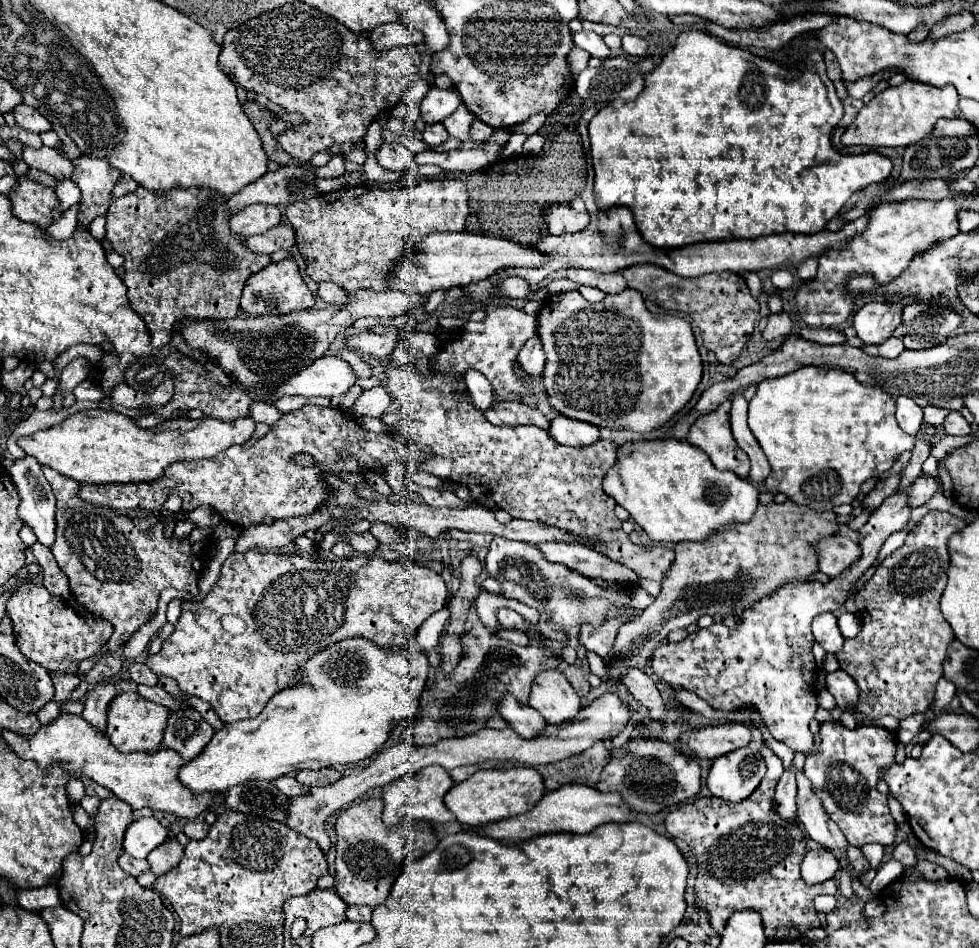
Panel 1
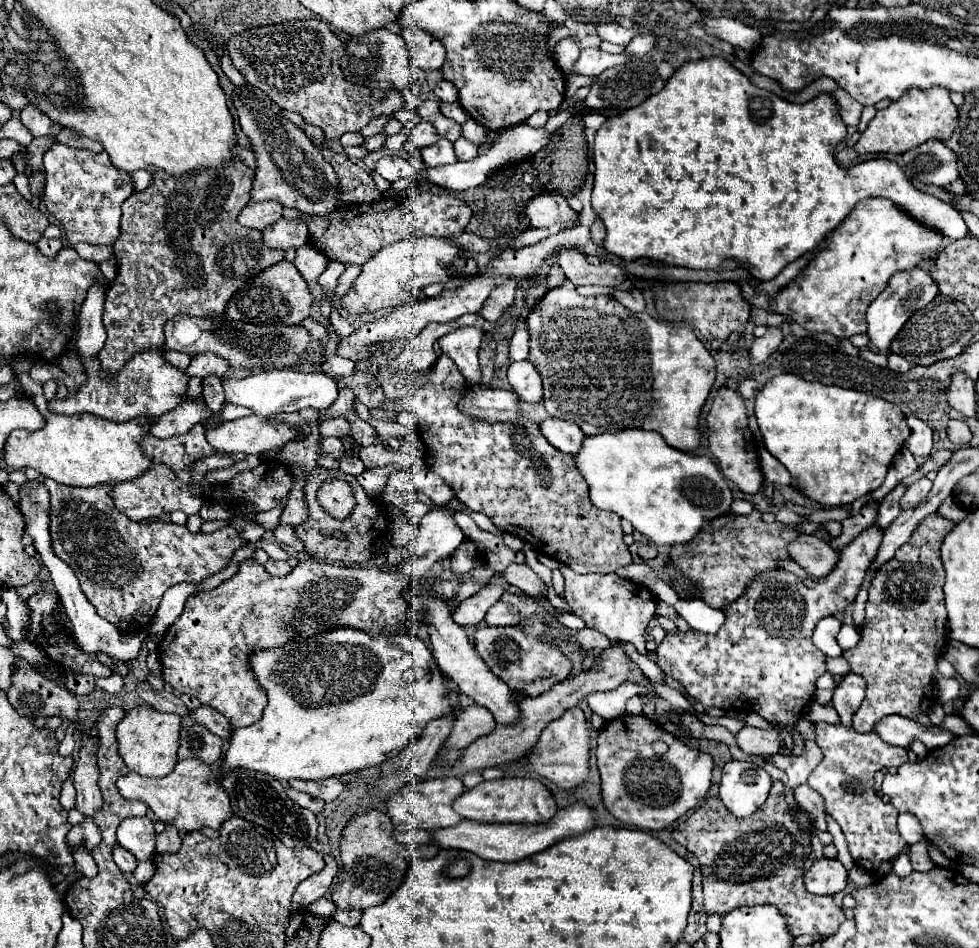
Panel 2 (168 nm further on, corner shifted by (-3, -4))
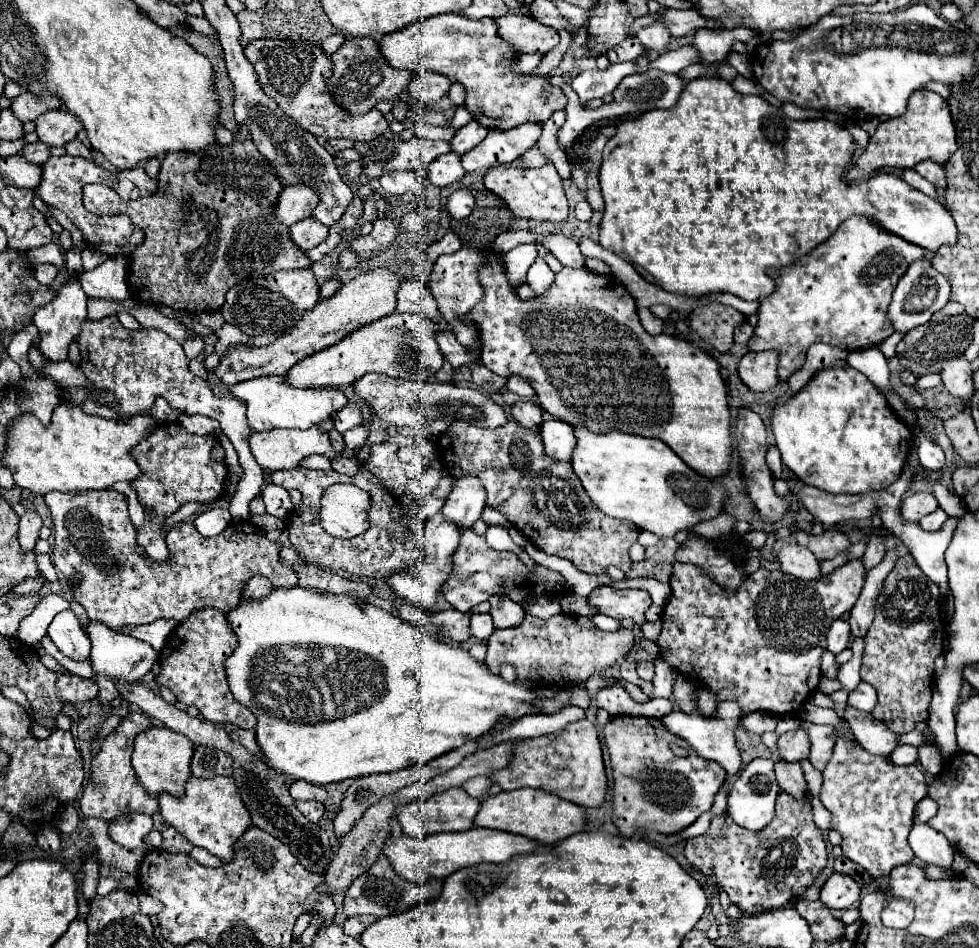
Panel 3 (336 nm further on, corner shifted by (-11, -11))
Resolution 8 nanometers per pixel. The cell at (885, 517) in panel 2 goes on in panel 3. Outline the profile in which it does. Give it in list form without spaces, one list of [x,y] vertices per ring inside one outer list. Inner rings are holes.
[[[872,533],[870,535],[870,541],[868,541],[868,549],[864,553],[864,563],[866,563],[866,569],[872,569],[874,563],[878,563],[878,559],[884,557],[886,553],[886,539],[884,535],[878,535],[878,533]]]

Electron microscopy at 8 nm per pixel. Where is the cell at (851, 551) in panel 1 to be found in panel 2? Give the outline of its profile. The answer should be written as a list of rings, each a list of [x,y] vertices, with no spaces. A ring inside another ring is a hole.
[[[800,534],[790,546],[788,556],[798,566],[802,566],[812,578],[826,576],[838,562],[838,550],[834,550],[826,540],[818,536]]]

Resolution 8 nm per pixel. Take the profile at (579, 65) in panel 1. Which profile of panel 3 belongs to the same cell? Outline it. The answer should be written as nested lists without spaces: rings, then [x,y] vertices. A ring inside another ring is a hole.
[[[518,5],[508,9],[506,15],[496,19],[498,33],[514,45],[518,53],[548,53],[560,43],[560,35],[554,27],[538,23],[530,15],[530,5]]]

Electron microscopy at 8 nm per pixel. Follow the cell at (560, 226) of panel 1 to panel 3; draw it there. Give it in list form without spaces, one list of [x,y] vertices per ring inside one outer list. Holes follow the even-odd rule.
[[[546,163],[536,169],[518,169],[518,167],[492,167],[484,175],[484,187],[500,195],[508,209],[522,219],[534,219],[534,221],[550,221],[550,223],[562,223],[568,217],[568,199],[564,195],[562,179],[552,163]]]

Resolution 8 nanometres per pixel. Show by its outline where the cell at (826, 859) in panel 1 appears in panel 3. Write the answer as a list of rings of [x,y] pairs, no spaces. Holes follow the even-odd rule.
[[[832,873],[820,891],[820,901],[830,909],[848,909],[860,899],[860,885],[844,873]]]

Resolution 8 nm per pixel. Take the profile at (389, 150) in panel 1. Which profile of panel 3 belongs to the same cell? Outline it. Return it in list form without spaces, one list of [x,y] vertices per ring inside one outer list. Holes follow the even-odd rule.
[[[390,171],[380,177],[380,187],[388,195],[418,195],[422,191],[422,179],[414,171]]]

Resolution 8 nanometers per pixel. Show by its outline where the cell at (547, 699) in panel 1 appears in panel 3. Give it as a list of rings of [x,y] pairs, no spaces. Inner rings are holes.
[[[588,719],[570,723],[564,731],[554,735],[526,739],[522,743],[518,741],[514,761],[508,767],[490,775],[490,779],[492,783],[498,783],[504,791],[514,791],[520,787],[536,787],[560,799],[568,799],[580,807],[602,805],[608,787],[598,731]]]

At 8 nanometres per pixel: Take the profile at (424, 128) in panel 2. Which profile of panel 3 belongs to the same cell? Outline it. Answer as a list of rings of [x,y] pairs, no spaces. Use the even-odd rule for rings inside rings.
[[[382,135],[370,143],[356,143],[354,149],[362,155],[364,173],[374,179],[392,169],[424,171],[436,157],[452,151],[450,143],[446,141],[428,141],[420,137],[402,141],[388,135]]]

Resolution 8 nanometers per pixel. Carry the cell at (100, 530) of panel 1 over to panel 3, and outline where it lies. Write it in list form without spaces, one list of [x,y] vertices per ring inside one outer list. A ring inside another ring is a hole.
[[[112,489],[92,491],[92,493],[60,493],[60,491],[52,491],[52,493],[44,495],[44,501],[46,501],[46,505],[48,505],[50,513],[52,513],[52,521],[54,521],[54,549],[52,549],[52,563],[56,565],[58,571],[64,573],[66,579],[72,579],[74,575],[80,575],[80,581],[78,581],[76,585],[72,585],[74,599],[76,599],[76,601],[86,609],[86,613],[88,613],[90,619],[98,619],[98,621],[106,623],[110,629],[120,629],[122,625],[146,625],[146,623],[152,623],[152,621],[162,619],[162,617],[164,617],[164,619],[184,621],[184,619],[188,617],[188,613],[192,613],[192,609],[196,609],[196,607],[204,607],[204,605],[212,605],[212,607],[222,609],[222,611],[232,611],[232,609],[236,609],[236,605],[240,605],[242,585],[244,585],[252,575],[256,575],[256,573],[266,575],[266,577],[268,577],[276,587],[280,587],[280,589],[288,589],[288,587],[294,587],[294,585],[298,583],[298,575],[296,575],[292,569],[280,565],[280,561],[278,561],[278,555],[276,555],[276,553],[280,553],[282,545],[280,545],[280,543],[278,543],[278,545],[276,545],[276,543],[270,543],[270,541],[266,539],[264,529],[252,525],[250,521],[238,521],[238,523],[232,521],[232,523],[230,523],[230,525],[228,525],[220,535],[210,537],[210,539],[202,537],[202,535],[196,531],[194,523],[176,523],[176,525],[168,531],[168,535],[166,535],[166,545],[168,545],[168,551],[170,551],[168,559],[164,559],[164,561],[156,561],[156,559],[152,559],[152,557],[148,557],[148,555],[140,555],[140,553],[138,553],[136,529],[134,529],[134,525],[132,525],[132,521],[130,521],[128,507],[124,507],[124,503],[126,503],[126,495],[122,495],[122,493],[118,493],[118,491],[112,491]]]

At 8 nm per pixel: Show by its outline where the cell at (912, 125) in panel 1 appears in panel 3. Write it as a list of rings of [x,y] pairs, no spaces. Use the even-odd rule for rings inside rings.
[[[920,89],[910,95],[908,111],[900,117],[882,121],[876,133],[870,137],[870,145],[858,157],[856,167],[862,175],[870,175],[880,167],[914,167],[918,161],[934,159],[938,163],[946,163],[948,157],[956,151],[956,129],[950,115],[948,101],[938,93],[928,89]]]

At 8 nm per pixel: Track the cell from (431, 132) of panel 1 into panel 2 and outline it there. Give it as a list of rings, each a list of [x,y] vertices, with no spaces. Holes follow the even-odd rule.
[[[440,138],[434,146],[428,146],[428,148],[422,152],[422,160],[424,160],[426,168],[442,166],[442,164],[454,164],[454,162],[456,162],[456,156],[454,156],[452,142]]]

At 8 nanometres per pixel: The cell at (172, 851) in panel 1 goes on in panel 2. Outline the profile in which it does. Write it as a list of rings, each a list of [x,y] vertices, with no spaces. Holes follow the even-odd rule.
[[[166,826],[166,830],[162,834],[156,836],[156,852],[176,852],[180,850],[180,836],[178,830],[174,826]]]

